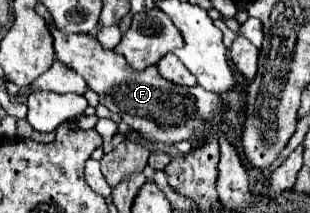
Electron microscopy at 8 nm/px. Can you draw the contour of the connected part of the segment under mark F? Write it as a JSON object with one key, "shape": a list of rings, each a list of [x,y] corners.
{"shape":[[[55,25],[49,27],[51,35],[53,35],[53,41],[55,41],[55,57],[57,61],[61,61],[63,65],[67,65],[69,69],[73,69],[75,73],[79,73],[87,87],[91,91],[95,91],[99,95],[99,103],[105,105],[111,113],[117,113],[121,115],[121,119],[135,131],[143,133],[147,139],[151,141],[161,141],[161,143],[177,143],[177,141],[191,141],[193,145],[201,141],[201,137],[207,133],[207,131],[213,131],[213,115],[221,113],[221,99],[217,93],[209,93],[205,89],[201,89],[199,85],[195,87],[181,87],[181,85],[173,85],[171,81],[165,81],[159,73],[157,73],[157,67],[147,67],[143,71],[135,71],[127,61],[125,57],[121,57],[119,53],[111,51],[111,49],[103,49],[101,43],[91,37],[91,35],[85,35],[85,33],[63,33],[61,29],[57,29]]]}

